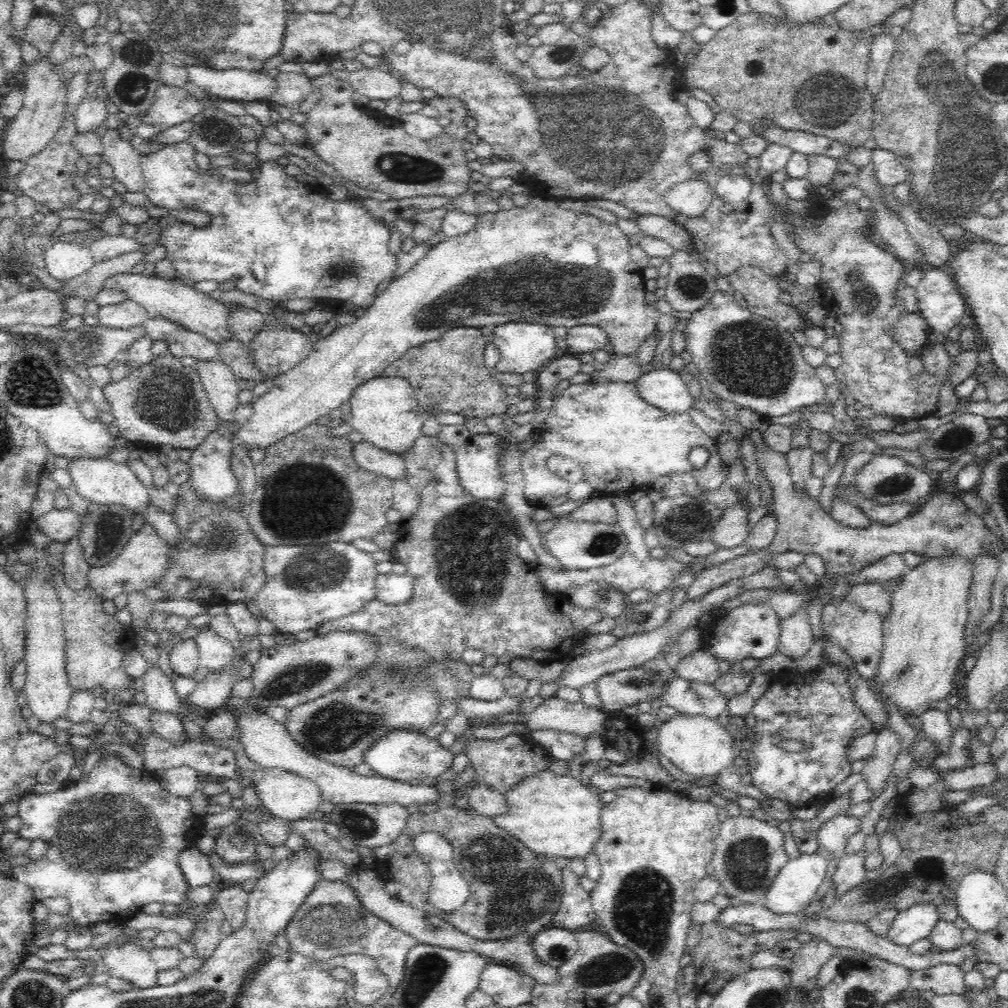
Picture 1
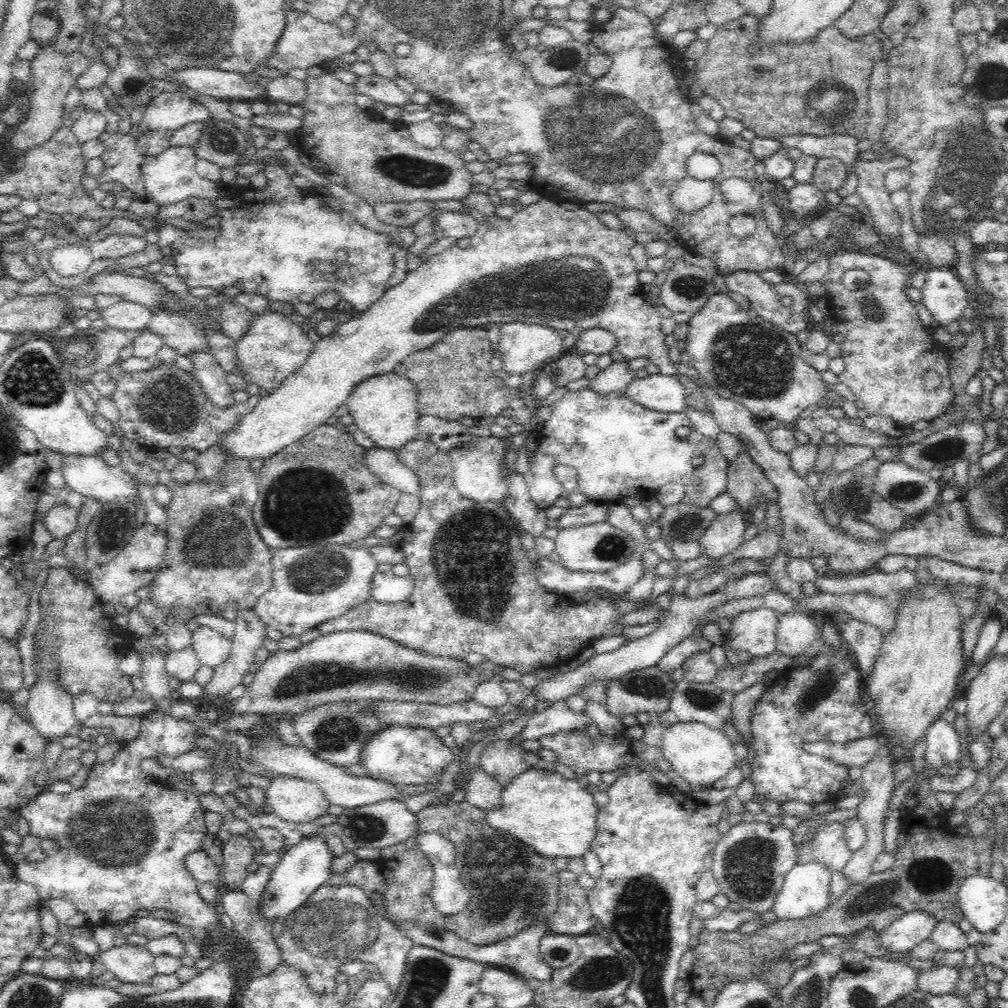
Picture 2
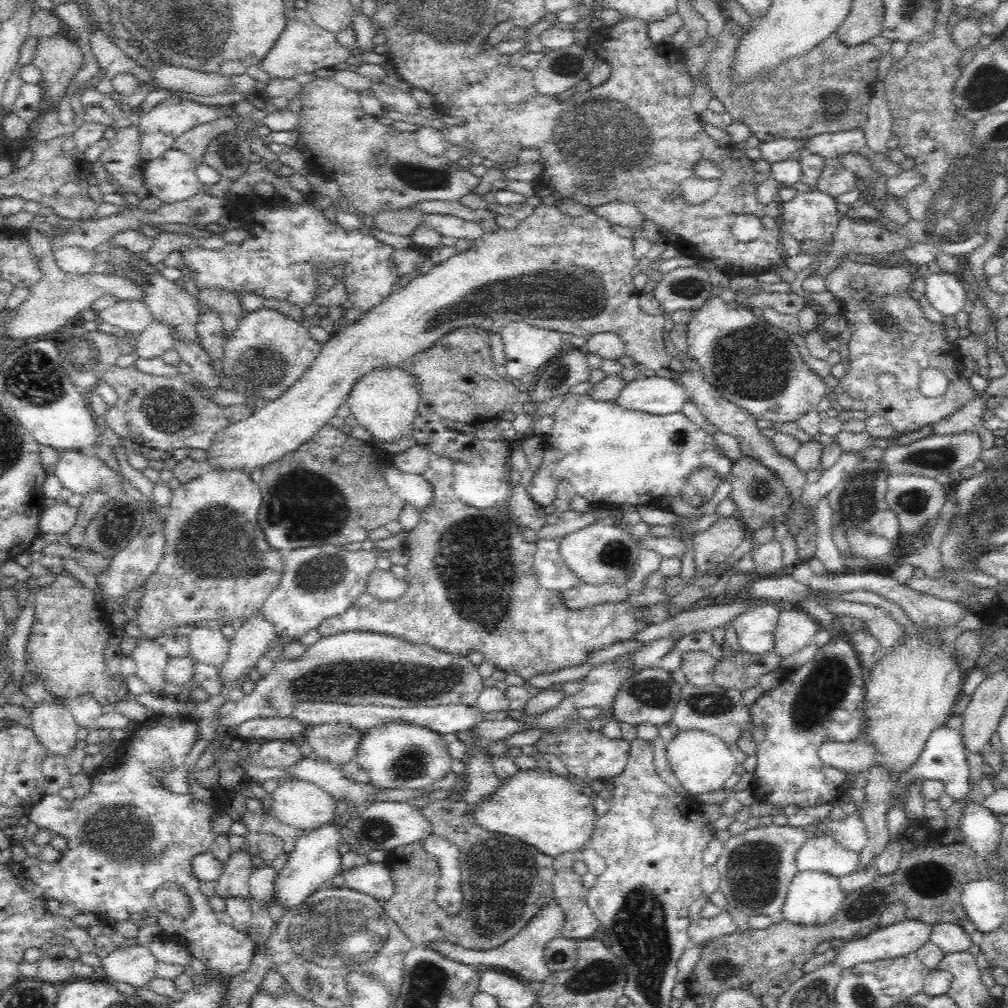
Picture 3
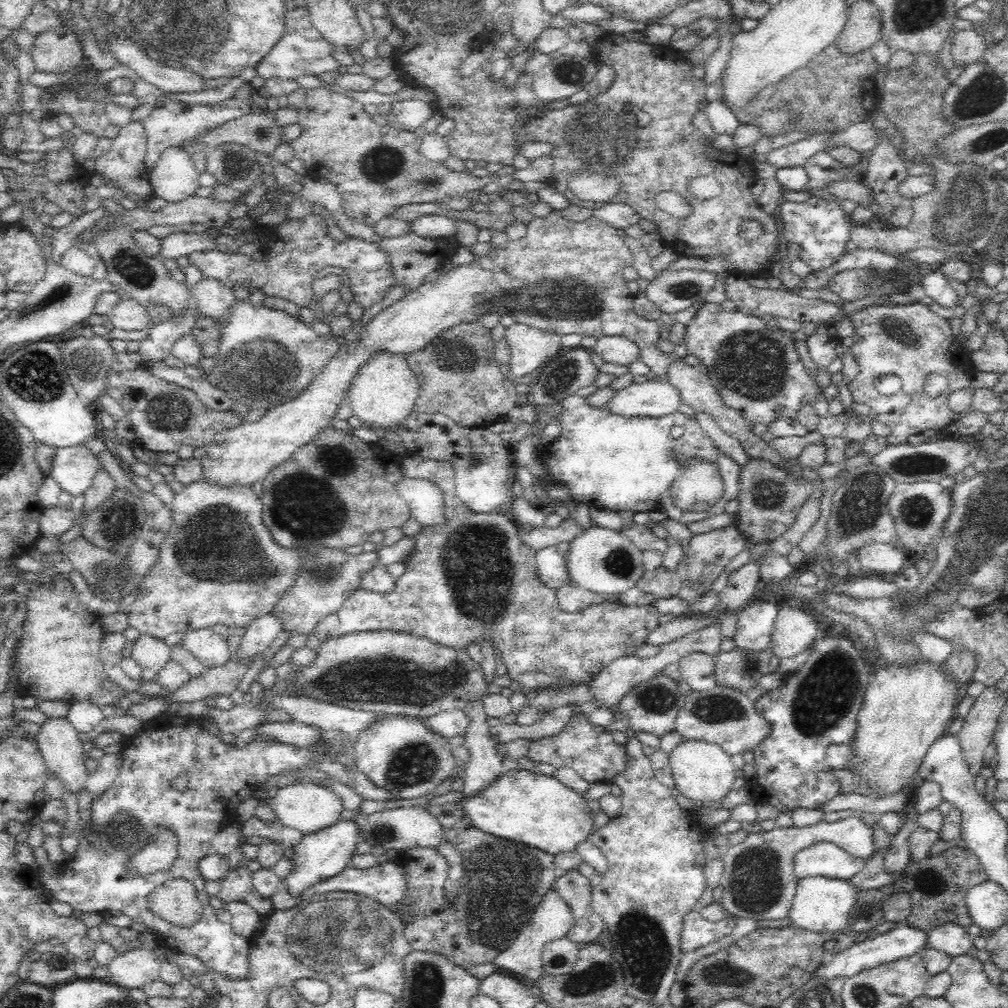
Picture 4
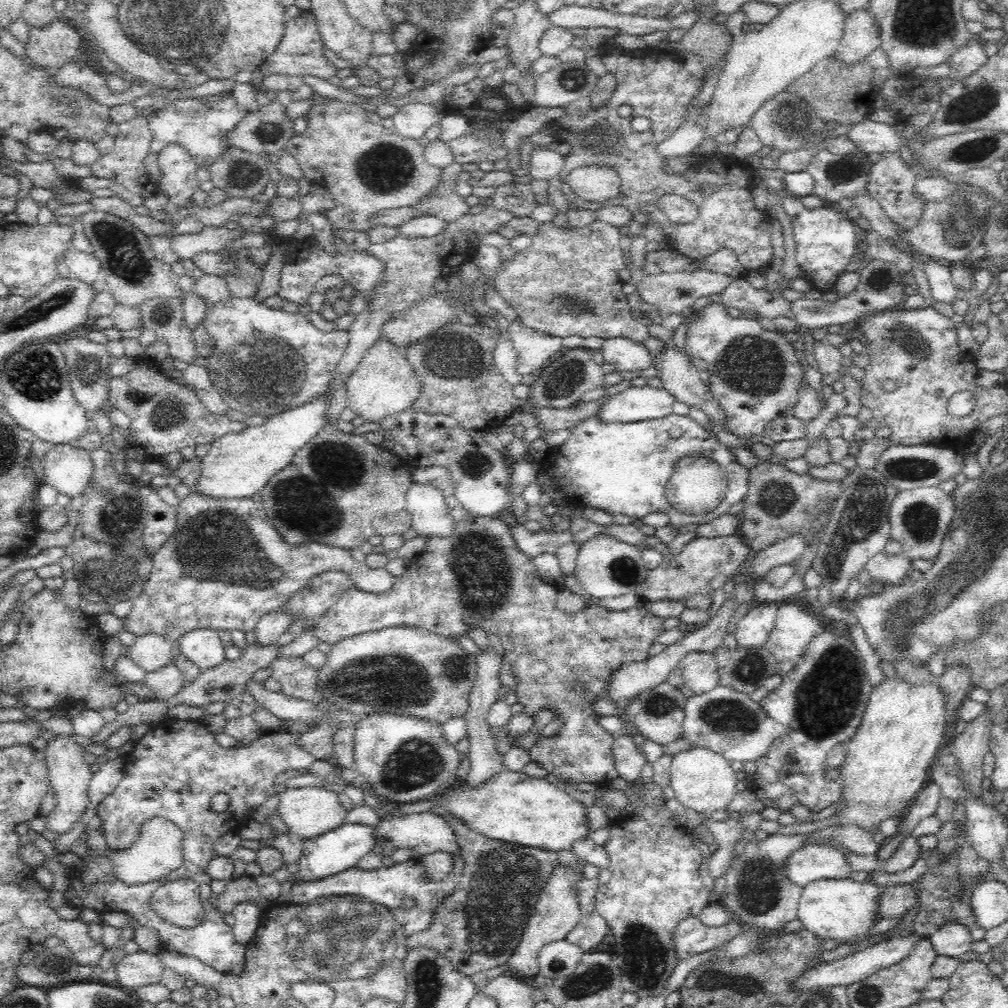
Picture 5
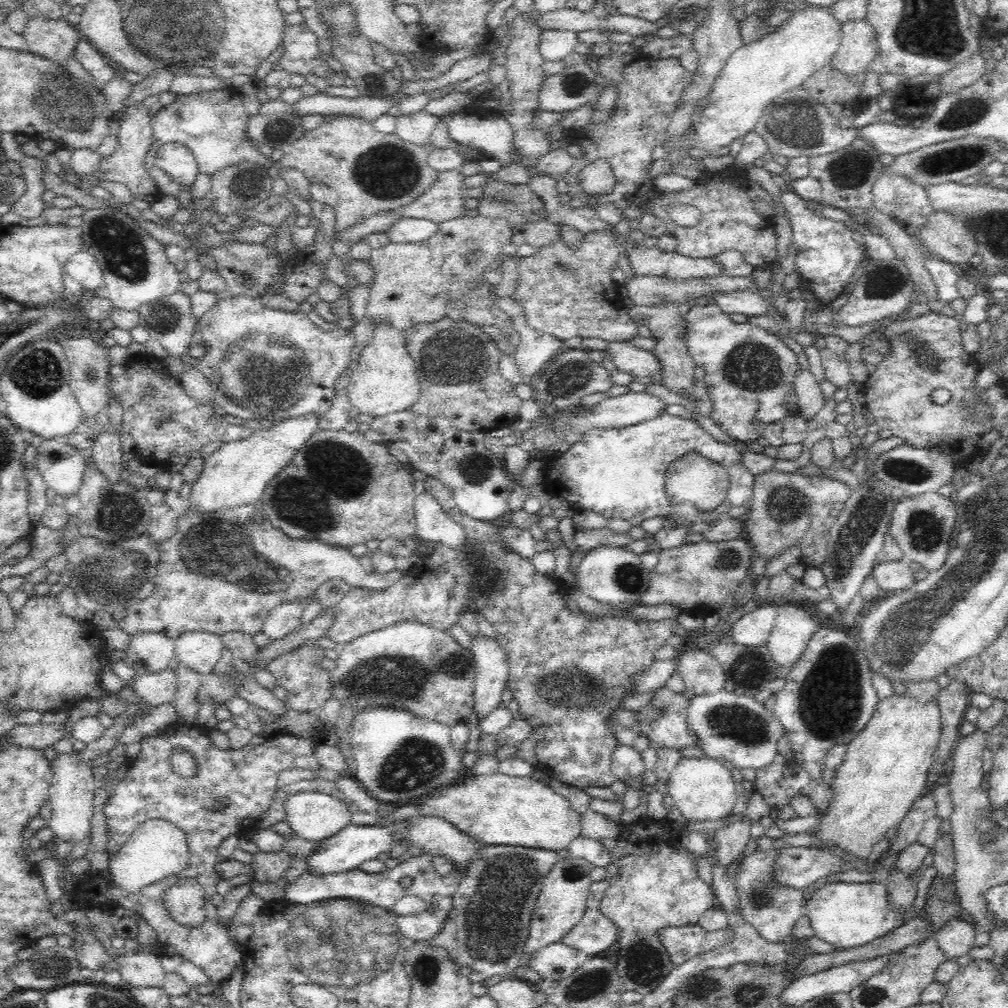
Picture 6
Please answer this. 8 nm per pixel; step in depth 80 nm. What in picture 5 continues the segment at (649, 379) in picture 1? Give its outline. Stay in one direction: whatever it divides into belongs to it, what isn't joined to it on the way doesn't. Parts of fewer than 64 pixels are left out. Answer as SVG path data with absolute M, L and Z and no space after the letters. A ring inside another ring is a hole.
M646 385L630 387L603 400L596 418L606 423L635 423L660 419L672 413L675 398L668 389Z

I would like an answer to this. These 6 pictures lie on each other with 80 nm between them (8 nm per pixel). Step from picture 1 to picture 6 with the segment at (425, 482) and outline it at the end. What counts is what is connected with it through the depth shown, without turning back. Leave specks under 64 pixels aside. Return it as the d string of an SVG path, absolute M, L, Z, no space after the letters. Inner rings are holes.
M427 477L425 488L440 503L442 511L452 517L455 523L458 523L464 529L467 536L465 549L463 551L454 551L440 543L435 543L435 551L427 558L418 562L414 568L406 573L400 580L397 580L392 586L388 586L384 590L373 590L365 588L350 588L348 594L344 596L343 600L338 602L338 618L336 618L336 624L332 626L332 630L328 632L327 638L332 640L334 645L344 646L346 643L353 642L356 638L371 634L383 630L384 628L393 626L394 624L400 623L404 620L416 620L424 624L428 624L430 627L449 630L455 623L459 623L461 618L460 614L467 608L470 607L474 614L480 613L488 619L490 625L494 629L494 639L498 640L500 646L504 648L507 653L508 665L509 665L509 678L507 689L513 694L513 698L518 702L521 714L521 718L530 723L532 731L537 731L540 727L544 727L544 738L537 742L535 750L536 757L538 758L539 768L551 778L568 784L569 786L575 786L578 789L585 790L591 786L598 786L598 788L610 788L616 781L616 777L613 775L611 769L611 760L616 754L616 750L620 748L620 743L617 740L617 736L613 730L616 730L617 725L611 722L612 715L616 711L621 711L622 701L628 695L637 695L636 691L636 678L643 672L648 672L654 664L656 664L656 652L669 644L669 640L672 640L674 630L677 627L678 621L676 619L663 620L663 622L640 622L638 624L633 618L596 618L592 619L592 624L587 626L585 618L572 613L572 610L568 608L567 596L562 594L562 590L558 588L556 580L552 577L540 574L533 562L530 559L512 554L512 552L506 550L506 547L500 543L500 537L498 537L499 528L492 525L490 522L477 521L460 512L460 509L456 506L455 500L453 499L452 492L450 492L440 481L434 479L434 477Z

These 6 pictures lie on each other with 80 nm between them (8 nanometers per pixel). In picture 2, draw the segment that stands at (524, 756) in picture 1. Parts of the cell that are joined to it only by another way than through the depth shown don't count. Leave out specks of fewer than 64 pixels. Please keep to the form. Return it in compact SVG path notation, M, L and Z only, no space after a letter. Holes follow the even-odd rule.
M500 740L488 746L479 764L503 787L508 786L516 776L530 769L524 763L524 752L515 741Z

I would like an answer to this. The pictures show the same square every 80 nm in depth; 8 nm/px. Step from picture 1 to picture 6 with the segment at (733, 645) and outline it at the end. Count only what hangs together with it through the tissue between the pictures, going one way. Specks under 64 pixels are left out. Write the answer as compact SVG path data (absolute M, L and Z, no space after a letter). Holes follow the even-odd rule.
M765 604L752 612L744 613L730 625L731 641L746 647L763 646L770 637L777 618L777 606Z

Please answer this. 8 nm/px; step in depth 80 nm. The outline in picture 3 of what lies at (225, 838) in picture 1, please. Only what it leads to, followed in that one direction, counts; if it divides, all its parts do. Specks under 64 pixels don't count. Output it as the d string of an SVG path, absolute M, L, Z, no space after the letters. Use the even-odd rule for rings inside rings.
M246 848L239 853L231 853L229 860L224 865L224 870L218 878L216 896L228 900L228 898L242 898L250 902L249 878L255 868L252 864L252 856Z

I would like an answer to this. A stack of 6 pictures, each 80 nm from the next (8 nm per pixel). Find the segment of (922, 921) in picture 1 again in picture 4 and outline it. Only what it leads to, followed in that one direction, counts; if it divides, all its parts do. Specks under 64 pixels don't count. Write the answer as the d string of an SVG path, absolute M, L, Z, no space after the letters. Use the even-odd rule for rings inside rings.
M902 924L900 927L882 935L875 935L865 941L850 946L850 948L833 953L812 974L812 979L816 981L827 981L828 979L852 978L864 971L910 956L927 944L927 932L922 931L910 924Z

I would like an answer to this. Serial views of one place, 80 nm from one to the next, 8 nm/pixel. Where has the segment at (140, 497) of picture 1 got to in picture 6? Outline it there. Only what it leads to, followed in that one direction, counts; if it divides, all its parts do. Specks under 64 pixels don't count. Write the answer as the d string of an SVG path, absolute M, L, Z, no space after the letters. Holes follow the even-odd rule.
M56 436L50 440L44 438L36 446L34 463L47 488L61 497L76 493L86 470L82 453L66 442L67 436Z

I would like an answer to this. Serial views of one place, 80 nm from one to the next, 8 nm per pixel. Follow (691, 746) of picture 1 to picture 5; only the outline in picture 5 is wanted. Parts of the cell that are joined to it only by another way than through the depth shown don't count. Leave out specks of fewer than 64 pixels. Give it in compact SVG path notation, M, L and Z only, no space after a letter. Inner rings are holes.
M694 747L692 750L676 754L671 764L669 786L674 792L673 798L686 810L713 818L725 816L734 795L741 788L741 783L730 763L720 754L715 754L708 748Z

